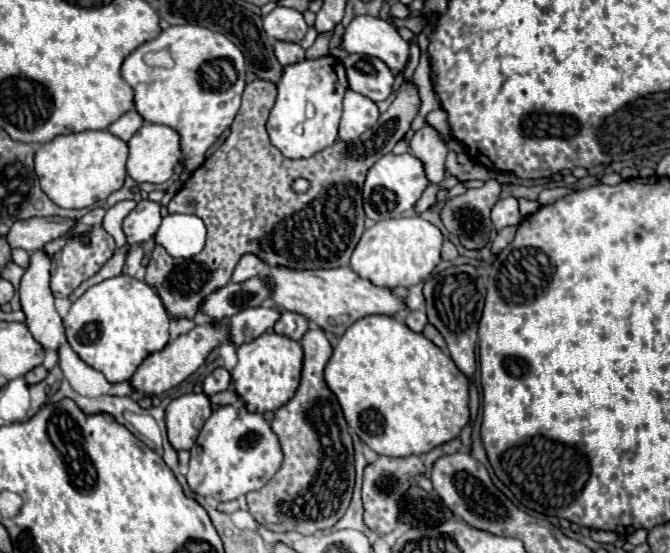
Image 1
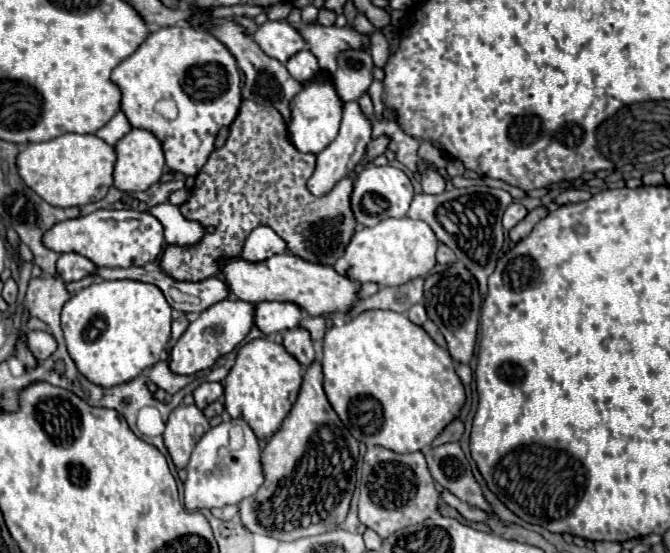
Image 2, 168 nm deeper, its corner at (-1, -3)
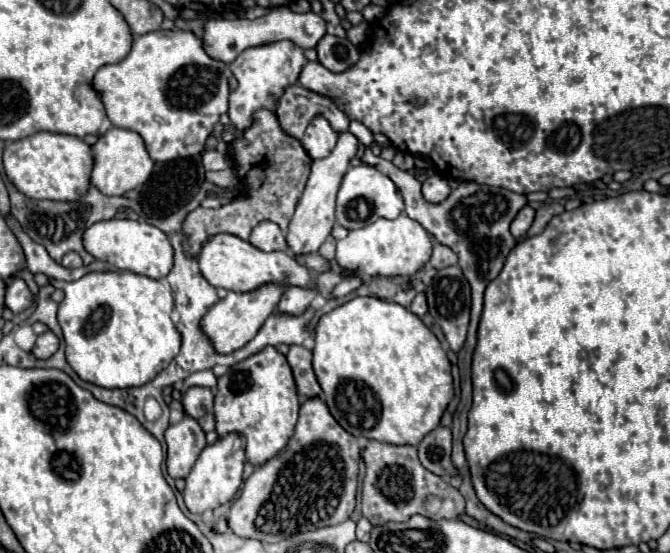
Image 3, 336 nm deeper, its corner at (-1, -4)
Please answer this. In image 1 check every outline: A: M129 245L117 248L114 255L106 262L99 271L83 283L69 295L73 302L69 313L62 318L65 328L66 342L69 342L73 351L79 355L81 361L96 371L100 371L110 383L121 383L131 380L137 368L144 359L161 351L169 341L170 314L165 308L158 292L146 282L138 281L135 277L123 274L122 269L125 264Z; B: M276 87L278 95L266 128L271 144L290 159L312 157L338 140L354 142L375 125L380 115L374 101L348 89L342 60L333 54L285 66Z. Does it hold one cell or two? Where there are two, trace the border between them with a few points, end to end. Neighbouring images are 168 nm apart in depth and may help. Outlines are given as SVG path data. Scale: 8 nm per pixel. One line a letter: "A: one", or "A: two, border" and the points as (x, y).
A: two, border (122, 274), (105, 278), (93, 284), (73, 303)
B: two, border (348, 89), (344, 93), (341, 102), (341, 115), (337, 127), (338, 139)

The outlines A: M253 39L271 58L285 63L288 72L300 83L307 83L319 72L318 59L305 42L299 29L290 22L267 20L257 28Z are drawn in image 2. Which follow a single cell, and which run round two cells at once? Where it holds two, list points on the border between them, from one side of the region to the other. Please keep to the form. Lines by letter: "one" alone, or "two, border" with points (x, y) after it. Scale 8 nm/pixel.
A: two, border (307, 48), (300, 49), (284, 62)

